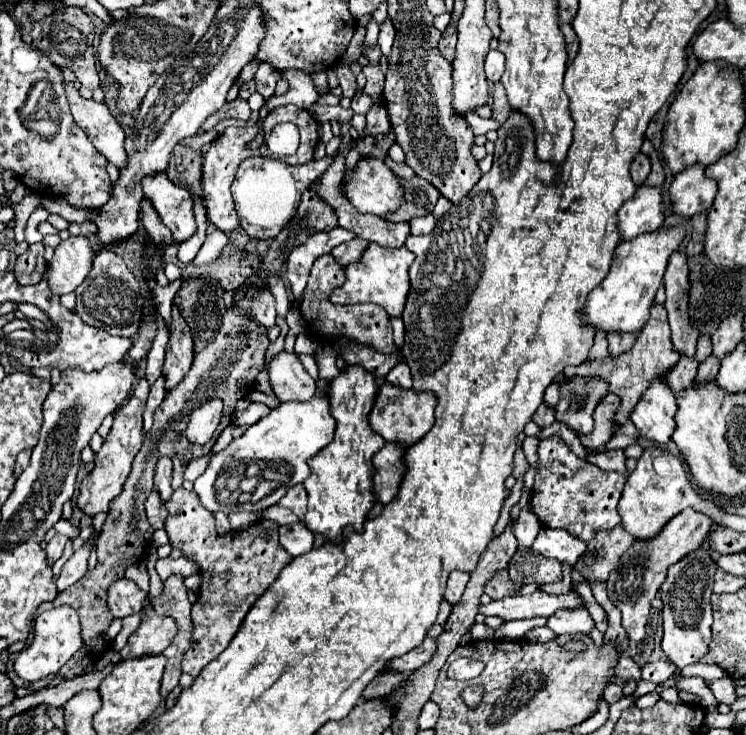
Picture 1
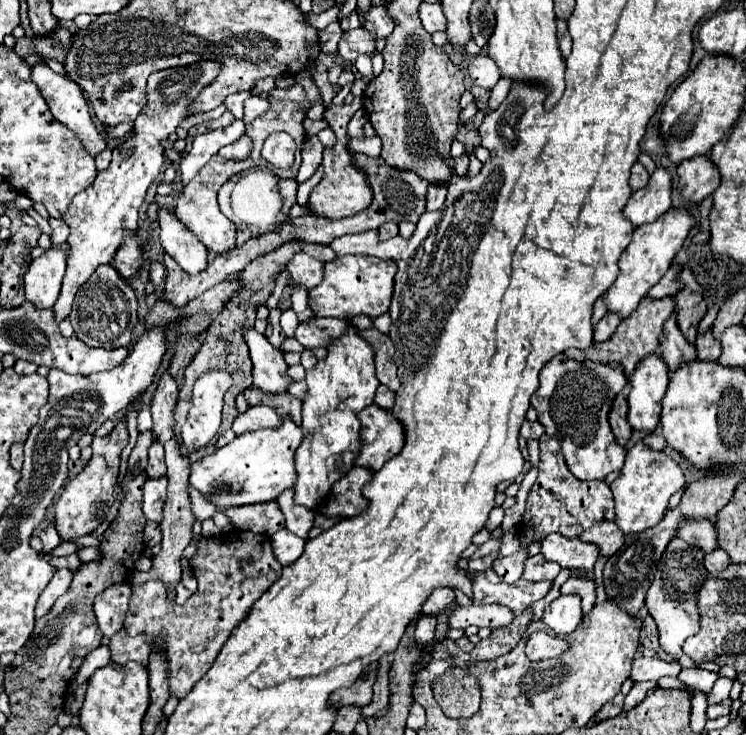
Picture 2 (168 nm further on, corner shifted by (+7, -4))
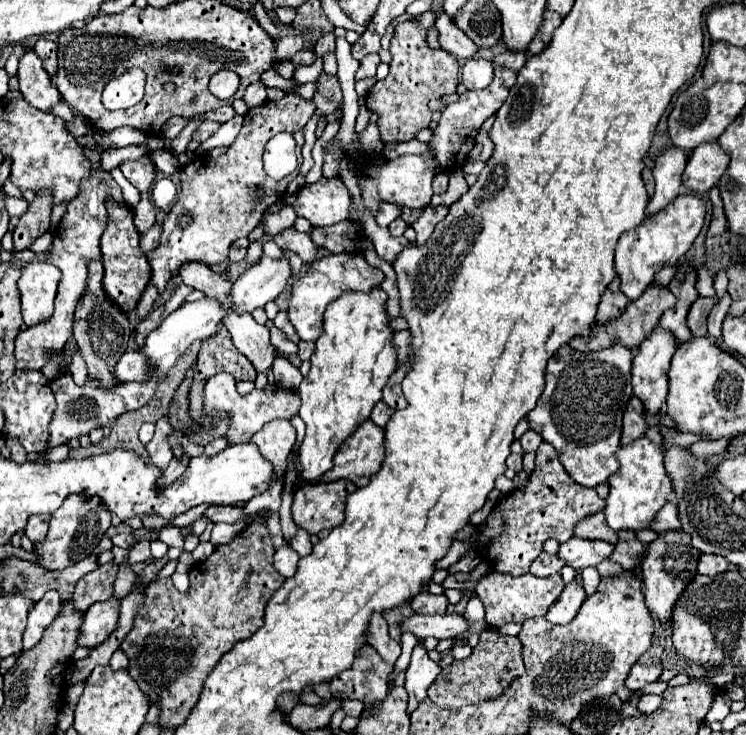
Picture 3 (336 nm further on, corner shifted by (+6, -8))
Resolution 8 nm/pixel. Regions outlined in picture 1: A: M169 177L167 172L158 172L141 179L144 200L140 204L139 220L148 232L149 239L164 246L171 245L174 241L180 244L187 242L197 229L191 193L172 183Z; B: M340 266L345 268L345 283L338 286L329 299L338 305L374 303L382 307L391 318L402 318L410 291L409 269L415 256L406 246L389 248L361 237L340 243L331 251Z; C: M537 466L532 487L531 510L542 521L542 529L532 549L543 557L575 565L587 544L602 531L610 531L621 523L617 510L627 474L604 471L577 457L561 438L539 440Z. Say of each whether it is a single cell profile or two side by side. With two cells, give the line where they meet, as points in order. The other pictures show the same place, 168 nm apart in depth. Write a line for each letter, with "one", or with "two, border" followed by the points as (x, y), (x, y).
A: two, border (144, 200), (155, 210), (174, 240)
B: two, border (371, 242), (365, 249), (362, 257), (355, 262), (350, 262), (345, 268)
C: two, border (543, 526), (564, 528), (586, 544)

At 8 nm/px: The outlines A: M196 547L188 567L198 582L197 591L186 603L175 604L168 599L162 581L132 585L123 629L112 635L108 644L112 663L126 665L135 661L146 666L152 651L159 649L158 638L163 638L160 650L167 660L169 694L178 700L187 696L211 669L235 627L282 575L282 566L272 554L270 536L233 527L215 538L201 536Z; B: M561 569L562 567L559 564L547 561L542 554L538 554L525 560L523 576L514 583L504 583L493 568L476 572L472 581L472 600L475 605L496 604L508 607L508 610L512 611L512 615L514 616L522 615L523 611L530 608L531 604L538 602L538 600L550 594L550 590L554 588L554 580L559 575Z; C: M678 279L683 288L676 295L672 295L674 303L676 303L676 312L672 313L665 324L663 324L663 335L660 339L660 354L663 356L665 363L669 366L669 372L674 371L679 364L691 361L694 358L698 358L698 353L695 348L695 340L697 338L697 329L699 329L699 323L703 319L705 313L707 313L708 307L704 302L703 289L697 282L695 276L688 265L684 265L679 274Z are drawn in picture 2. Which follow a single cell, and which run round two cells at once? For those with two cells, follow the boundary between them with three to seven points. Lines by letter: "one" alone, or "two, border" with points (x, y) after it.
A: two, border (123, 629), (130, 635), (141, 633), (151, 651)
B: two, border (522, 578), (538, 580), (553, 581)
C: two, border (676, 312), (675, 318), (678, 328), (686, 340), (693, 344)

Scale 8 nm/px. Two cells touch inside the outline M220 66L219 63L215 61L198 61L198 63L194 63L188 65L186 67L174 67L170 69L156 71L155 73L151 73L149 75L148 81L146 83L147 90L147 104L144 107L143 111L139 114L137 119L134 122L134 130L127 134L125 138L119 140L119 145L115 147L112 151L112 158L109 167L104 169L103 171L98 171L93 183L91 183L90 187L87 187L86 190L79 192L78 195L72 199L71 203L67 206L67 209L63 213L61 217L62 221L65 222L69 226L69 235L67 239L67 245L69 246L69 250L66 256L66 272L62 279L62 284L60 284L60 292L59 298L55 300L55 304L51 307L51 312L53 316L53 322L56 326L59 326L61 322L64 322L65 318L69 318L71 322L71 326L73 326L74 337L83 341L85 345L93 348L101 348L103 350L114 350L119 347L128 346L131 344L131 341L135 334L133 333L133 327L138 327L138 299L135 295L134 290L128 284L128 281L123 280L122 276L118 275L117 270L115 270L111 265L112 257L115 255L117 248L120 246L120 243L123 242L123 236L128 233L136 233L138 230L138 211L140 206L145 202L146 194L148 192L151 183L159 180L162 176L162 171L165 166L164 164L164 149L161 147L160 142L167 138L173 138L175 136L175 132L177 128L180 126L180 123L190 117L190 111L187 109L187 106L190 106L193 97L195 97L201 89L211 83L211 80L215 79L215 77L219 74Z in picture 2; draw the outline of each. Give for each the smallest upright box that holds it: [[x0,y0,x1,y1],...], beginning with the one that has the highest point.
[[51,61,220,326],[68,264,138,351]]

